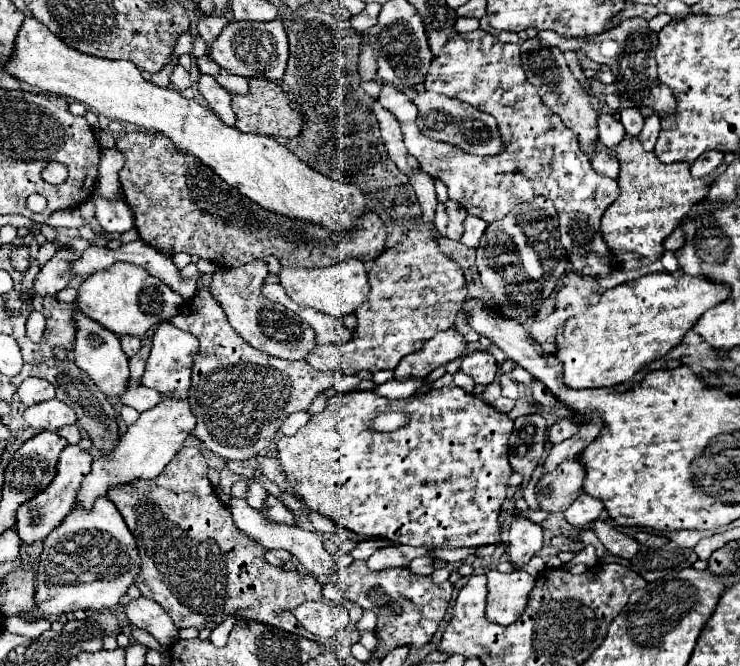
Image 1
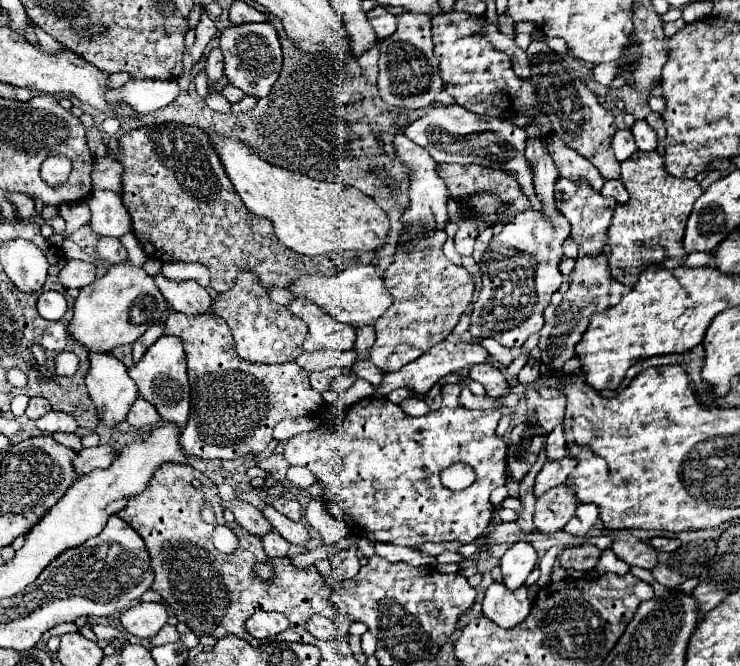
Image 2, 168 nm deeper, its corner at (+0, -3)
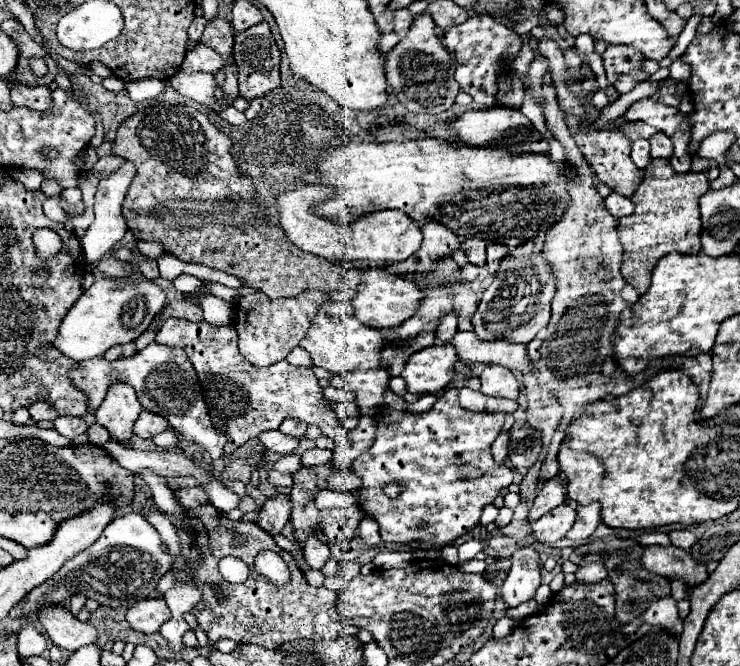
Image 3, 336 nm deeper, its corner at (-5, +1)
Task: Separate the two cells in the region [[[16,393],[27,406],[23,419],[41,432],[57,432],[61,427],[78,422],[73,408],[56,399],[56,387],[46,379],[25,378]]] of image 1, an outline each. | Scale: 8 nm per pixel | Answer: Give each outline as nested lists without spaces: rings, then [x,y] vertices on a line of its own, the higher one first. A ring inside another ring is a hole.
[[[25,378],[17,392],[25,406],[56,398],[56,387],[46,379]]]
[[[56,398],[28,405],[24,412],[25,422],[35,429],[40,429],[41,432],[45,430],[57,432],[61,427],[78,422],[73,408]]]

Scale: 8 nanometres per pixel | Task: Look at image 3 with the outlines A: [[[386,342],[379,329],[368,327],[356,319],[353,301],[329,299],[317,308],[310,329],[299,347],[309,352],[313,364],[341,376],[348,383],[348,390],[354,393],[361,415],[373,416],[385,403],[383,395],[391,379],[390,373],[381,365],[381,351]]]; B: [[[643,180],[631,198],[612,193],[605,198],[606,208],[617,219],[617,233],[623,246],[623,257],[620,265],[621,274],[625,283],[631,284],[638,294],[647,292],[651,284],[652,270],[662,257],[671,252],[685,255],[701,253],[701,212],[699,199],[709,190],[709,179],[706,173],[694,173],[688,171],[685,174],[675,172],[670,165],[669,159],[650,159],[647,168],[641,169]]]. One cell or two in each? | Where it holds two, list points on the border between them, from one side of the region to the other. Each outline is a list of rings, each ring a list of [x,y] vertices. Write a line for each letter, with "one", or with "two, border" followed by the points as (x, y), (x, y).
A: one
B: two, border (631, 198), (634, 206), (632, 213), (617, 219)

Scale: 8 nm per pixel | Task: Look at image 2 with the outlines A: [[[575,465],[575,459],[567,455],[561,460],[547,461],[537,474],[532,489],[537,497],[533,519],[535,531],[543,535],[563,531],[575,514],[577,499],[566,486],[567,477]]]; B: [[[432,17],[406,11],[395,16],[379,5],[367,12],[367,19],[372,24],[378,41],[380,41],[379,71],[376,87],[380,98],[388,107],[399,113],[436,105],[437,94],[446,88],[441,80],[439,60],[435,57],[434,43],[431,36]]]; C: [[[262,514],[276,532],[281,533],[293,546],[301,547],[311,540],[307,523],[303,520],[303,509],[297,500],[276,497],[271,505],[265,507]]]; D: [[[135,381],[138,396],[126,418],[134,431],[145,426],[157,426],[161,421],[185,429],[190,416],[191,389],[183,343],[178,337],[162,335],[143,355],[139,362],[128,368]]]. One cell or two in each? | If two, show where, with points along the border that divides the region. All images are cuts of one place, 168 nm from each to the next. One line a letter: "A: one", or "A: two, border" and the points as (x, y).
A: two, border (565, 483), (553, 487), (537, 498)
B: two, border (396, 16), (396, 29), (380, 41)
C: two, border (271, 504), (276, 511), (290, 519), (302, 520)
D: two, border (140, 397), (154, 408), (162, 420)

